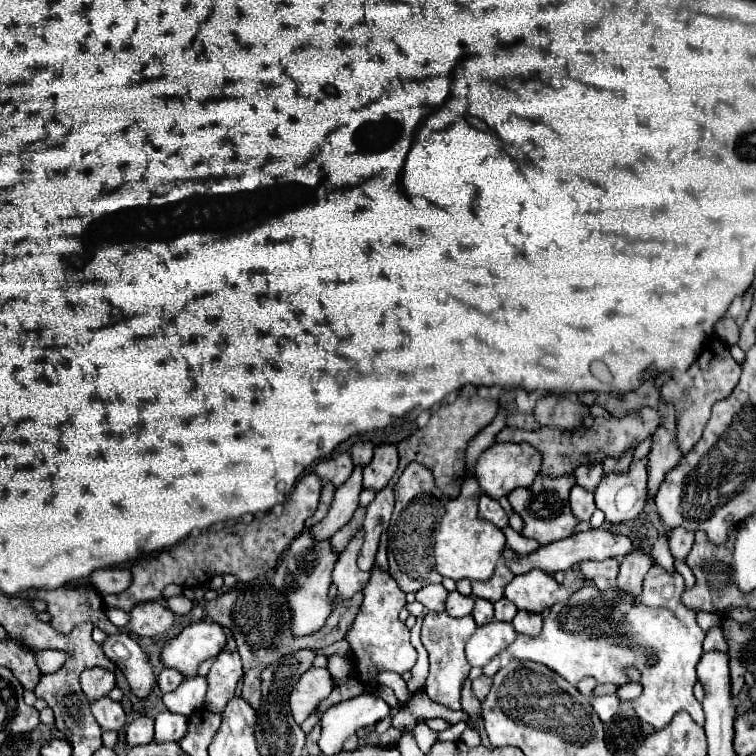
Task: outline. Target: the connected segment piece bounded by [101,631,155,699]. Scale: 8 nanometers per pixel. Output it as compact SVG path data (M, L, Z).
M115 633L109 635L101 643L103 653L127 675L127 681L133 689L133 693L143 699L149 695L155 675L147 661L147 655L141 651L141 647L127 635L127 633Z

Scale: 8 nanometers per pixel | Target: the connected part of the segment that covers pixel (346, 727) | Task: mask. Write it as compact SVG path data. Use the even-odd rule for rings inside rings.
M363 693L355 699L333 705L321 719L321 737L317 741L323 755L335 755L341 751L343 741L357 733L365 725L375 725L389 715L391 707L371 693Z

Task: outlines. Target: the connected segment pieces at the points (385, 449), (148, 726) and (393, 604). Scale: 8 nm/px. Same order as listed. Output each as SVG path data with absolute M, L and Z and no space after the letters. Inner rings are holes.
M381 445L375 449L375 457L363 467L363 487L381 491L393 473L397 471L397 449L395 445Z
M139 717L127 727L127 743L131 747L145 745L153 741L153 719L151 717Z
M373 567L369 585L365 587L363 595L365 595L363 605L361 605L361 609L353 621L353 627L345 635L345 639L351 645L353 665L355 665L353 669L355 669L357 677L361 679L361 683L367 689L375 691L379 685L377 675L381 671L395 671L395 673L411 671L411 667L417 661L417 651L409 641L407 625L399 619L399 611L407 603L405 603L405 593L399 589L395 579L389 573Z

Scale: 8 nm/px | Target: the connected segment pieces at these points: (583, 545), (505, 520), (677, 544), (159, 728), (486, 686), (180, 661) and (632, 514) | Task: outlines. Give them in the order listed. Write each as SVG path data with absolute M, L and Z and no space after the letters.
M589 529L589 531L583 531L583 533L577 533L577 535L571 535L567 539L561 539L557 543L549 543L549 545L543 545L539 551L533 551L529 555L523 555L521 559L513 559L513 563L507 563L507 567L513 571L513 575L521 575L521 573L527 573L531 569L545 569L545 573L555 573L555 571L565 571L577 563L583 563L583 561L605 561L605 559L619 559L623 561L631 551L635 549L635 543L625 537L625 535L617 535L617 533L611 533L609 529Z
M481 495L481 499L479 499L479 515L499 529L505 529L509 525L509 517L503 511L503 507L497 501L489 499L487 495Z
M671 531L669 533L669 549L675 559L685 561L691 547L693 547L693 533L691 531Z
M163 711L155 717L155 741L179 741L187 731L187 717Z
M485 675L477 677L477 679L473 681L473 695L475 695L479 701L483 701L483 699L487 697L491 685L493 685L493 679L491 679L491 677L485 677Z
M199 621L185 627L161 653L165 667L181 671L185 677L195 677L201 661L215 657L227 643L225 631L213 621Z
M645 459L631 463L627 475L609 475L605 477L597 491L595 503L597 509L605 513L607 523L623 523L635 519L645 507L647 491L647 465Z

